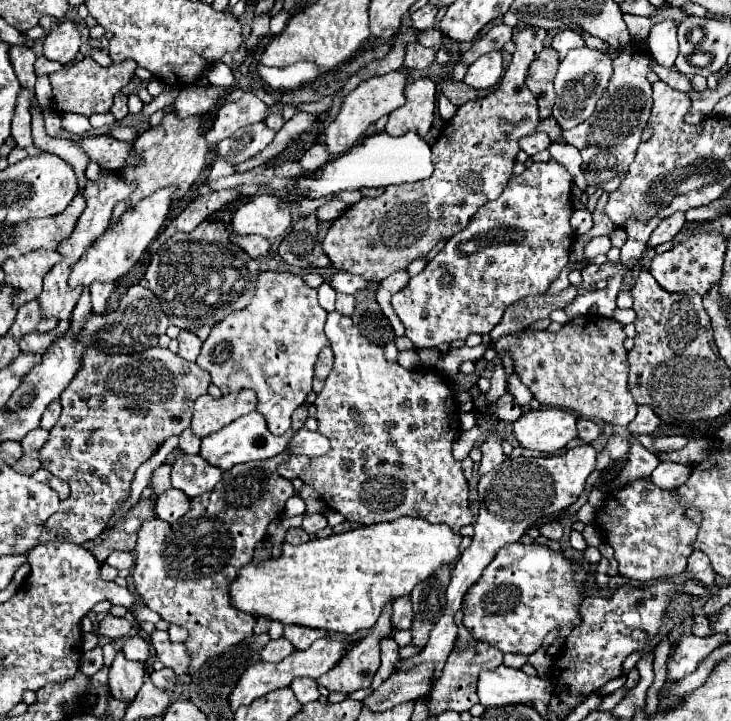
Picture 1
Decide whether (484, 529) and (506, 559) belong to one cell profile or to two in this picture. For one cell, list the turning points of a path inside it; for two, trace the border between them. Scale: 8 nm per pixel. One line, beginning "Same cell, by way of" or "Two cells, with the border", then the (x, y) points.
Two cells, with the border (462, 610), (462, 601), (467, 590), (481, 578), (483, 570), (495, 558), (497, 552), (501, 548), (519, 541)

